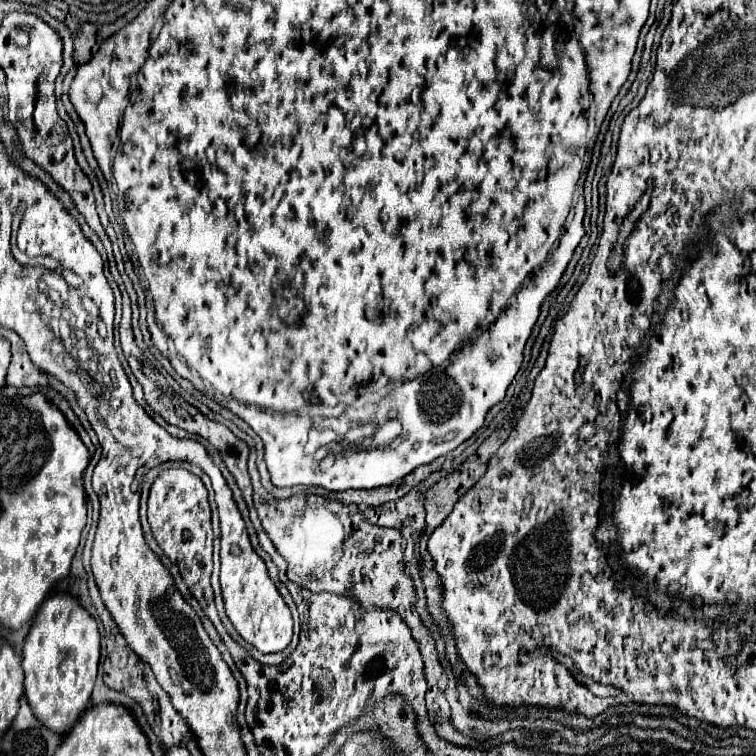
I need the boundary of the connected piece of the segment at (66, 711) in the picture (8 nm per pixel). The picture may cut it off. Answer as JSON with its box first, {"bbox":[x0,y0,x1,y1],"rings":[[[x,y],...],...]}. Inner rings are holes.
{"bbox":[23,595,99,733],"rings":[[[51,595],[47,597],[31,625],[31,631],[25,639],[23,647],[23,671],[25,671],[25,697],[35,713],[35,717],[55,733],[67,733],[73,723],[79,719],[79,715],[87,709],[91,701],[91,691],[97,677],[97,665],[99,665],[99,627],[97,621],[81,607],[81,603],[67,595]]]}

